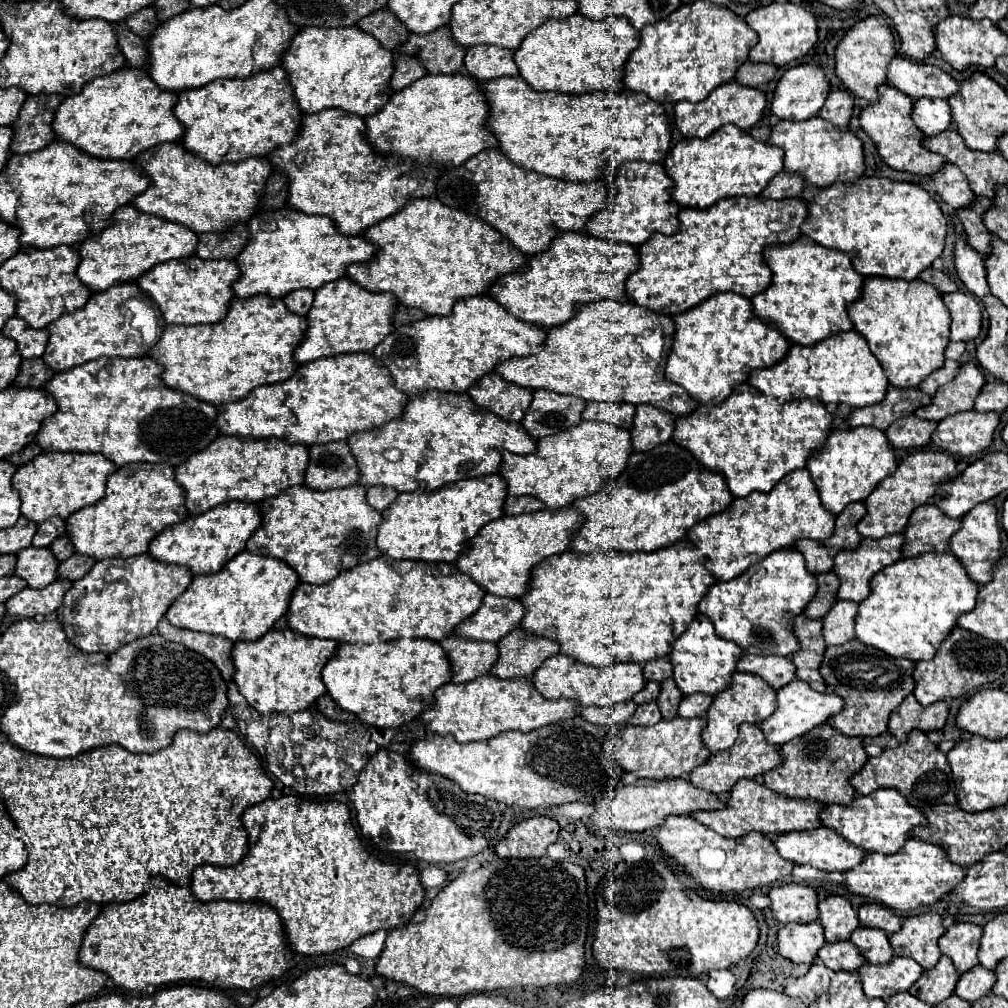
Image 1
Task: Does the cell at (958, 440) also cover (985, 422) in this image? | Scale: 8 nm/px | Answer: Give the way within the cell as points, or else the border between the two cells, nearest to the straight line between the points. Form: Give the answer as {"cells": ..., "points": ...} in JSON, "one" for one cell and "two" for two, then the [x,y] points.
{"cells":"one","points":[[972,426]]}

